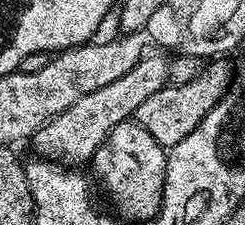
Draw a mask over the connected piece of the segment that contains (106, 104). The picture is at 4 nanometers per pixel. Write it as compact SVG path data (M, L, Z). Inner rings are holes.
M145 55L130 70L130 74L122 74L118 82L110 82L110 86L102 86L102 90L94 90L94 94L86 94L86 98L78 98L74 106L62 110L62 114L46 122L30 138L30 144L36 147L35 155L65 166L80 166L80 163L91 161L93 154L102 146L102 142L123 120L135 117L138 106L150 98L150 94L158 94L168 84L169 61L163 55Z

